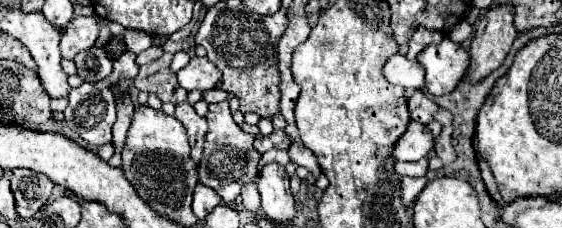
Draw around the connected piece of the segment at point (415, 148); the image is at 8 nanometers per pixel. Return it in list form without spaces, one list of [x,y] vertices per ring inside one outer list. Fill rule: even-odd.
[[[412,120],[408,124],[406,134],[394,146],[394,156],[400,162],[414,162],[414,160],[424,158],[432,148],[434,148],[434,138],[428,126]]]

